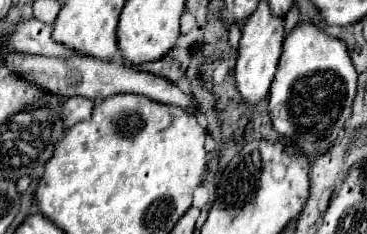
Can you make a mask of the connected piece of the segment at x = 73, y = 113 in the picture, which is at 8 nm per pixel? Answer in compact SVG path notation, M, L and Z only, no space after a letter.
M71 96L67 98L67 102L63 102L63 120L65 120L65 128L81 122L81 120L89 120L91 112L93 112L95 102L83 96Z

